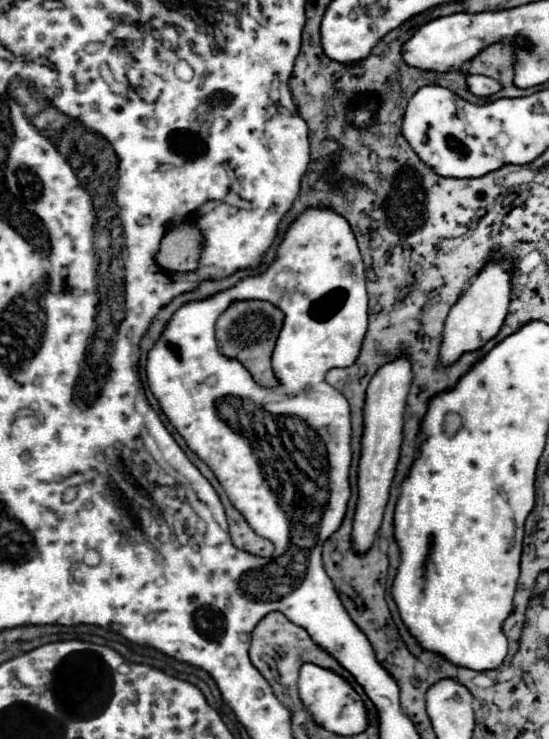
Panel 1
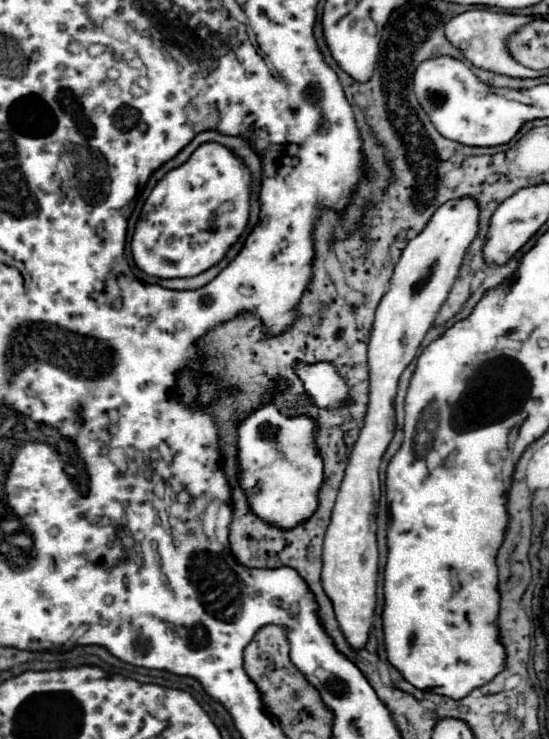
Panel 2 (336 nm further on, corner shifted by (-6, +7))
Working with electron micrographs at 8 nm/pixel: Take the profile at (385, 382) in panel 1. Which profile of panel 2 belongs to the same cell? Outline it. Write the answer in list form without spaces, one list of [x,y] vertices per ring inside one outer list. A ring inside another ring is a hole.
[[[471,197],[447,201],[435,211],[427,227],[405,247],[391,287],[381,299],[369,341],[369,405],[359,439],[349,455],[345,479],[341,483],[331,523],[323,545],[323,589],[333,601],[337,621],[347,641],[361,649],[367,643],[375,611],[377,587],[377,505],[381,497],[379,467],[395,433],[393,399],[399,377],[415,359],[425,333],[431,329],[435,315],[449,295],[451,283],[457,279],[459,265],[469,243],[477,235],[479,209]]]

